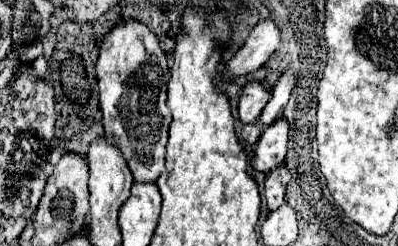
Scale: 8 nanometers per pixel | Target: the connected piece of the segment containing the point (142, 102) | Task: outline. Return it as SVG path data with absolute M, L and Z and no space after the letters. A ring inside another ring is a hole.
M131 19L119 23L101 43L97 59L99 79L99 107L103 111L105 137L119 145L127 167L133 173L133 181L155 183L165 171L165 147L167 131L171 123L171 111L165 103L169 75L169 59L159 47L159 39L149 27Z

